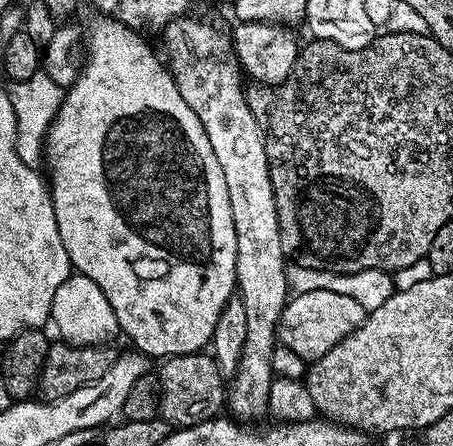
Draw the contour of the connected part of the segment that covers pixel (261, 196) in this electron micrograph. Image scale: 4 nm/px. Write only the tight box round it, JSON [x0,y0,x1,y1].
[165,20,289,424]

